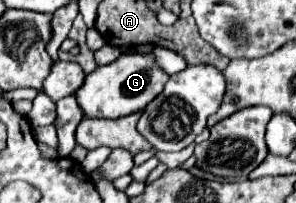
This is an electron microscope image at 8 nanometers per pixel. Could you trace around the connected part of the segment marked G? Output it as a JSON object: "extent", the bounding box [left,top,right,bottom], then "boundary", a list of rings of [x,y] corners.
{"extent":[74,55,168,119],"boundary":[[[120,55],[114,63],[96,67],[92,73],[86,75],[82,87],[74,93],[78,99],[80,109],[84,111],[84,117],[90,119],[118,119],[118,117],[104,117],[104,115],[132,115],[142,111],[154,95],[162,91],[166,85],[168,75],[160,71],[160,67],[150,59],[150,55]]]}

